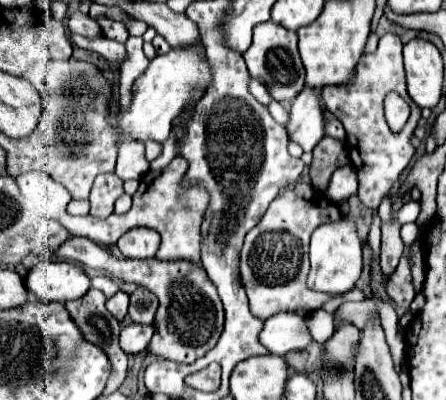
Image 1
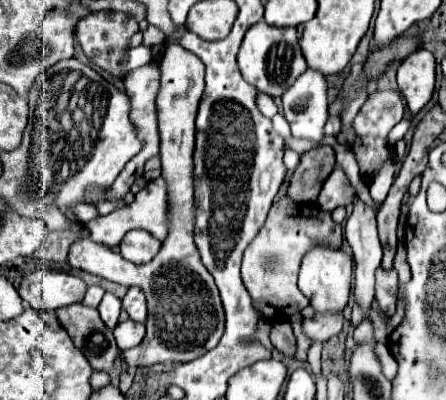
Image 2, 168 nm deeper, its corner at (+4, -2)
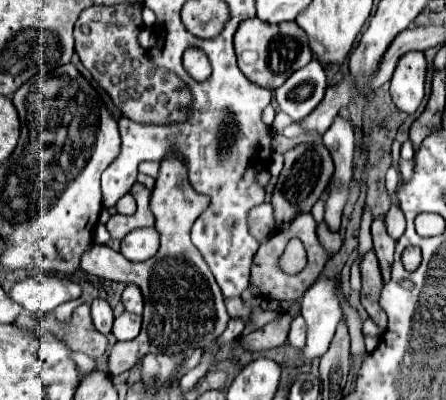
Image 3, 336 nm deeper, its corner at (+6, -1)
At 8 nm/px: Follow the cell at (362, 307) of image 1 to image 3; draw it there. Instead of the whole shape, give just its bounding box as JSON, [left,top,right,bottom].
[287,315,305,349]

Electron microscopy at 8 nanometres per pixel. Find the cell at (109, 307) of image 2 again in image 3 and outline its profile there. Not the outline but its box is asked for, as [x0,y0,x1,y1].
[91,299,113,335]

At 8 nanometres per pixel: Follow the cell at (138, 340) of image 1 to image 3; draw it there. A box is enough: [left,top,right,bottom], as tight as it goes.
[113,311,141,341]

